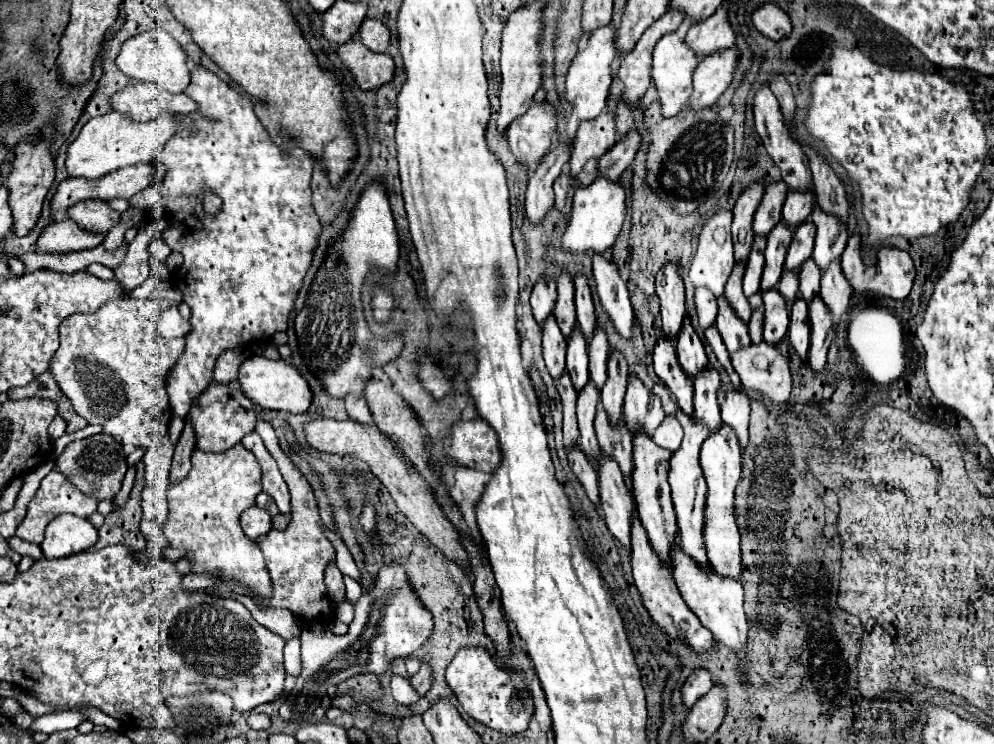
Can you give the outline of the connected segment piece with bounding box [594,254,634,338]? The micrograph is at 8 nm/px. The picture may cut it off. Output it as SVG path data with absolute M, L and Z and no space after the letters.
M594 254L594 278L604 310L610 314L616 330L622 336L630 338L634 312L628 298L628 288L618 274L618 266L612 260L608 260L604 254Z

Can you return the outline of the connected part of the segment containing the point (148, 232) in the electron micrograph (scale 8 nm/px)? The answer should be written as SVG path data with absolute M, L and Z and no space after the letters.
M166 216L160 217L159 220L150 220L140 228L138 236L130 242L122 264L114 268L114 280L120 284L124 294L134 290L148 278L148 274L150 274L150 266L148 266L150 238L168 226L170 226L170 220Z

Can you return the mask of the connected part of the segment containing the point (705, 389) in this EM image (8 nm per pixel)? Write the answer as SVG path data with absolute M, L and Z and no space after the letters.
M706 366L700 372L700 376L694 378L694 414L702 418L710 430L722 424L720 408L716 404L718 386L720 386L720 374L710 366Z

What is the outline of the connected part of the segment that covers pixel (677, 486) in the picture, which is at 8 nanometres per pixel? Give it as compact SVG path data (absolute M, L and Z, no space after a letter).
M676 408L674 414L682 428L684 428L684 440L680 444L680 448L672 454L670 458L670 488L672 488L672 502L674 502L674 510L676 510L676 520L678 520L678 532L680 532L680 544L682 550L692 556L700 566L708 566L708 556L704 552L704 500L706 500L706 480L704 480L704 472L700 468L700 446L702 442L708 438L708 430L706 426L694 418L688 416L686 412L682 412L680 408Z

